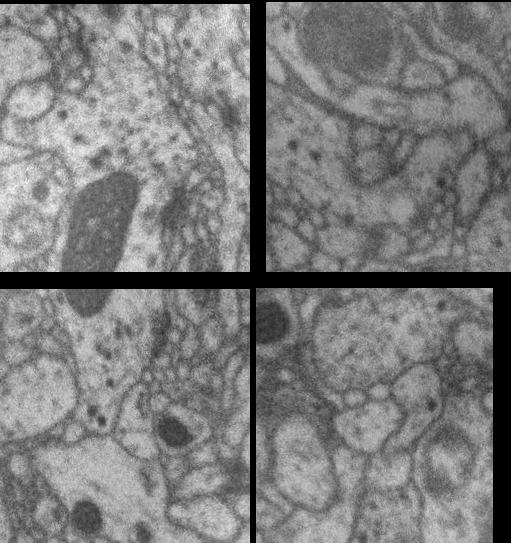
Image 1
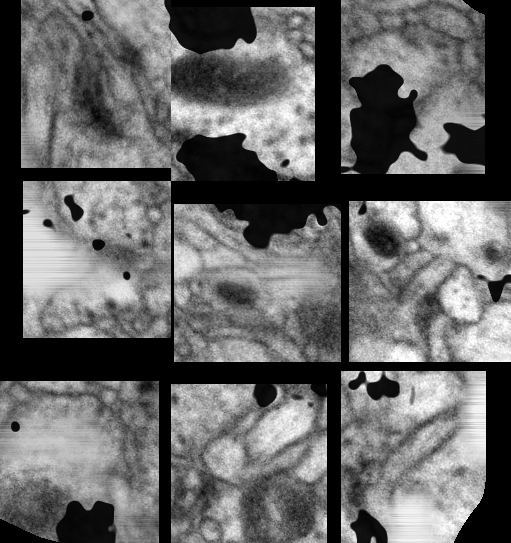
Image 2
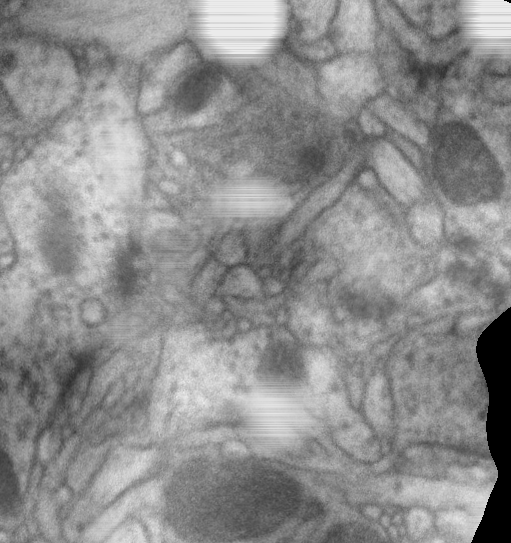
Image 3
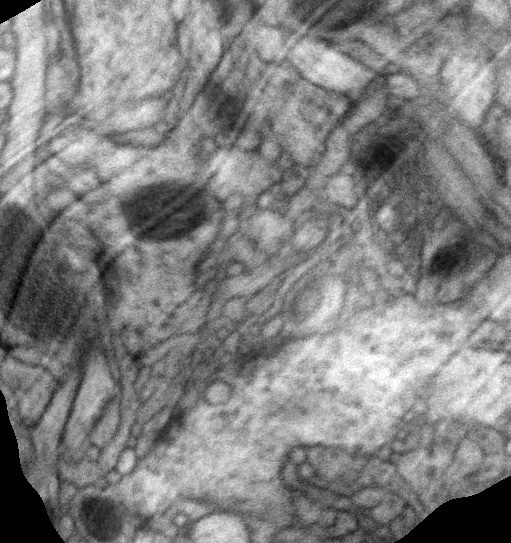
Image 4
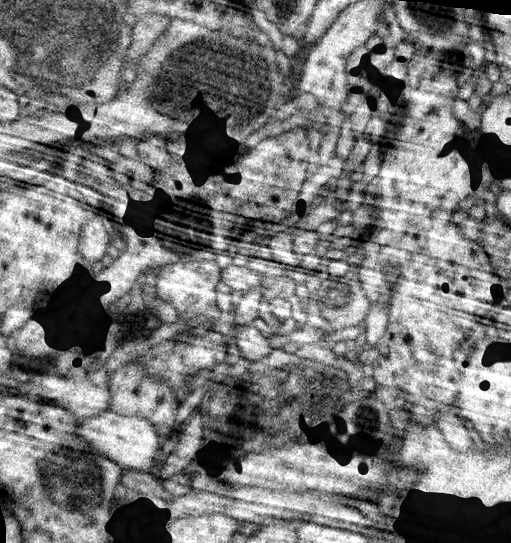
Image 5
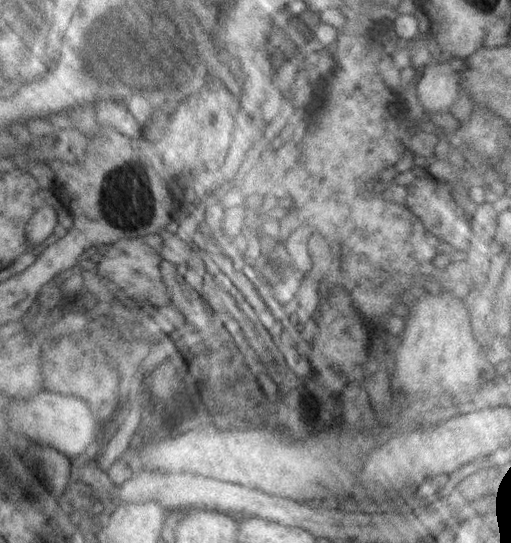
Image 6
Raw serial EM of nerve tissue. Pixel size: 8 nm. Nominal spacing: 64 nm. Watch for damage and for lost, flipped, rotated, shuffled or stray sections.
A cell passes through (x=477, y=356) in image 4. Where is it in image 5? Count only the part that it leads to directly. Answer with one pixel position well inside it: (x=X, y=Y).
(x=496, y=399)

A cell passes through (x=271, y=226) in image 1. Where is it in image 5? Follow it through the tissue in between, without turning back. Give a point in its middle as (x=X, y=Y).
(x=240, y=279)

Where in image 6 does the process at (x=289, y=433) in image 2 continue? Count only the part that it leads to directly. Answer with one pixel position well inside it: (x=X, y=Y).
(x=68, y=426)

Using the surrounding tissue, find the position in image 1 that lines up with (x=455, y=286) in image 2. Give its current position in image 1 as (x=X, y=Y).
(x=194, y=512)

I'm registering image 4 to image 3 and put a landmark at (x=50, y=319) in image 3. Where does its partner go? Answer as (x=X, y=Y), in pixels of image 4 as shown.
(x=214, y=434)

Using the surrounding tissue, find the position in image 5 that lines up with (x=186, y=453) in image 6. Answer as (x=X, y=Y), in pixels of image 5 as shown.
(x=251, y=470)

